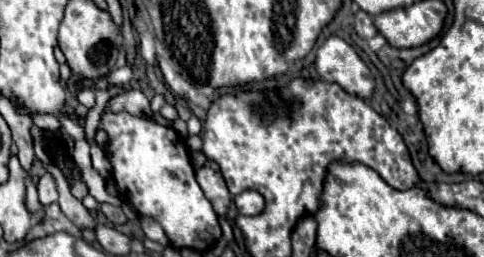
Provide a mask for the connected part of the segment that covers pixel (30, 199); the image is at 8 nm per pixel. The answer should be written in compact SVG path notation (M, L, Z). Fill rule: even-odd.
M29 179L27 181L27 197L25 197L25 203L27 203L27 209L29 211L35 211L41 207L41 203L37 201L37 191L35 191L35 183Z

